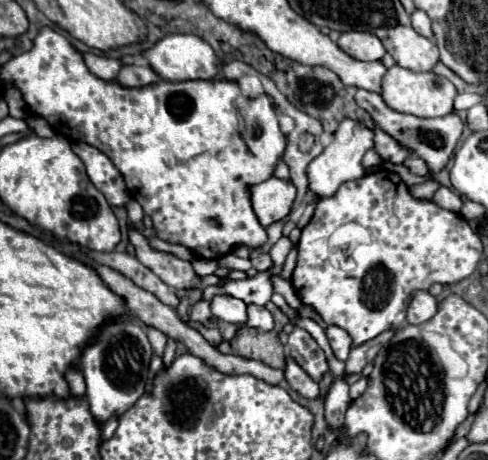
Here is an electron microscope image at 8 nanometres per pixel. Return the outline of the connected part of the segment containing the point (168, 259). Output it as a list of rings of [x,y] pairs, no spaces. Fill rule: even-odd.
[[[130,229],[130,243],[136,247],[136,257],[142,265],[146,265],[150,271],[154,271],[166,285],[174,287],[174,289],[186,289],[186,287],[208,287],[208,285],[216,285],[218,277],[216,275],[206,275],[206,277],[198,277],[196,271],[192,269],[190,261],[182,261],[170,253],[160,253],[154,251],[148,245],[148,239],[140,233]]]

